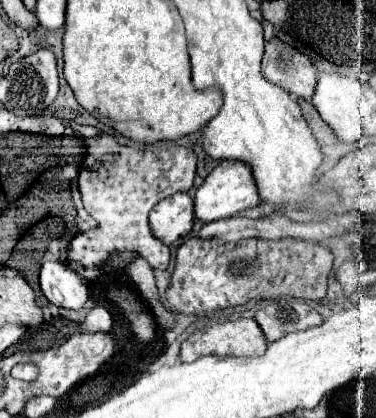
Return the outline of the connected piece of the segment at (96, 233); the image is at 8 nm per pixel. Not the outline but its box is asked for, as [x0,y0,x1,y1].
[67,134,197,272]

